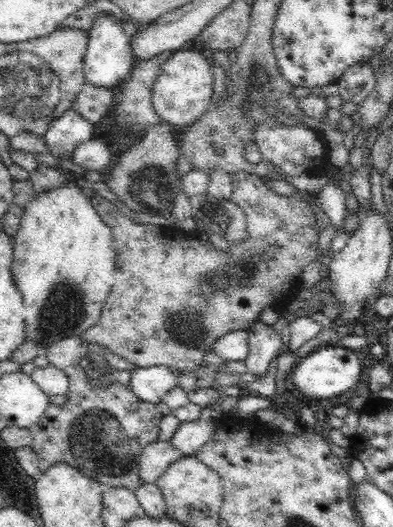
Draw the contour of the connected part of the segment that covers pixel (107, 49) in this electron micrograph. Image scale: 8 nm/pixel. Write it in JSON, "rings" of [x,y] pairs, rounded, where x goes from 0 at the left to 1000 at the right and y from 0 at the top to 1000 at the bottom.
{"rings":[[[244,30],[229,59],[224,59],[224,83],[211,118],[216,156],[229,163],[293,171],[331,140],[341,116],[328,70],[310,59],[300,44]]]}

